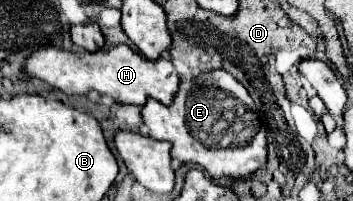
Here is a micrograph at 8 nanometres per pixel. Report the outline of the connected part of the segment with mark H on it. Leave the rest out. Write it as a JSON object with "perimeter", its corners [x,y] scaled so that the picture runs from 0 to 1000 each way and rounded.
{"perimeter":[[[329,224],[312,244],[295,234],[272,264],[193,264],[164,234],[119,234],[74,294],[68,353],[193,473],[244,473],[255,443],[272,443],[289,473],[323,483],[334,512],[374,522],[408,522],[419,493],[482,522],[510,423],[504,363],[476,294],[453,284],[448,303],[419,303],[414,284],[380,264],[363,224]]]}

